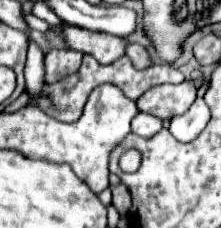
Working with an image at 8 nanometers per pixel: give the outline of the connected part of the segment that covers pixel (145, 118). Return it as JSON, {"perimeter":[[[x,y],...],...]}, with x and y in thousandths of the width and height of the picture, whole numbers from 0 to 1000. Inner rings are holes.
{"perimeter":[[[633,491],[606,526],[597,526],[597,579],[643,596],[643,605],[670,605],[670,596],[697,596],[706,579],[724,579],[733,561],[733,526],[688,509],[688,500],[652,500]]]}

